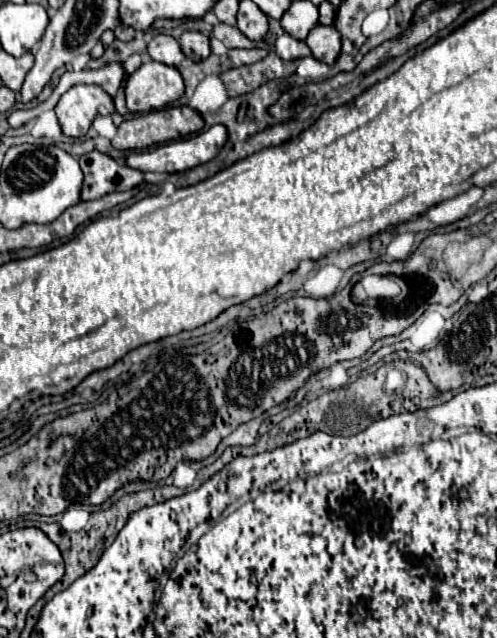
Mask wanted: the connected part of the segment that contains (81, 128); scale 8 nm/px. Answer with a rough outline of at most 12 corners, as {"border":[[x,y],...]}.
{"border":[[95,84],[71,86],[55,106],[63,134],[85,136],[99,106],[113,100]]}

